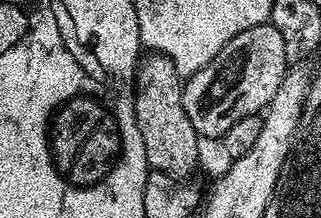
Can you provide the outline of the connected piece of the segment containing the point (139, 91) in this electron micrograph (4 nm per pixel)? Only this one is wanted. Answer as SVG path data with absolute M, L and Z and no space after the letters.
M150 52L140 58L137 66L133 98L135 119L139 123L139 135L143 135L143 151L147 151L150 170L189 179L197 165L199 138L195 127L191 127L191 119L187 119L187 111L183 111L182 84L183 75L173 61L161 53Z

